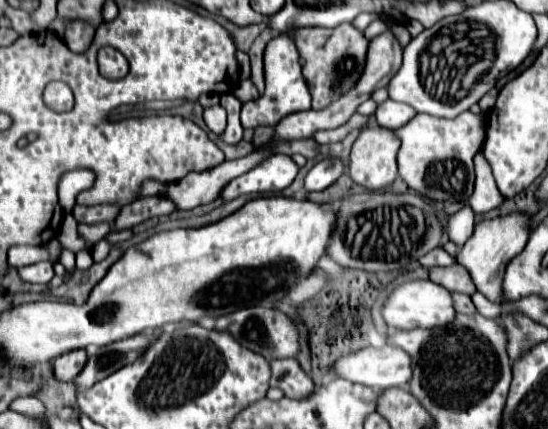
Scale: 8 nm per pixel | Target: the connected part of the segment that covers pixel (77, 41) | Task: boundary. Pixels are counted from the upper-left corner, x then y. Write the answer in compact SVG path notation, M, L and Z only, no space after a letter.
M74 20L67 24L67 32L65 32L63 40L71 52L82 53L89 48L93 34L95 34L95 30L89 24L85 24L81 20Z

